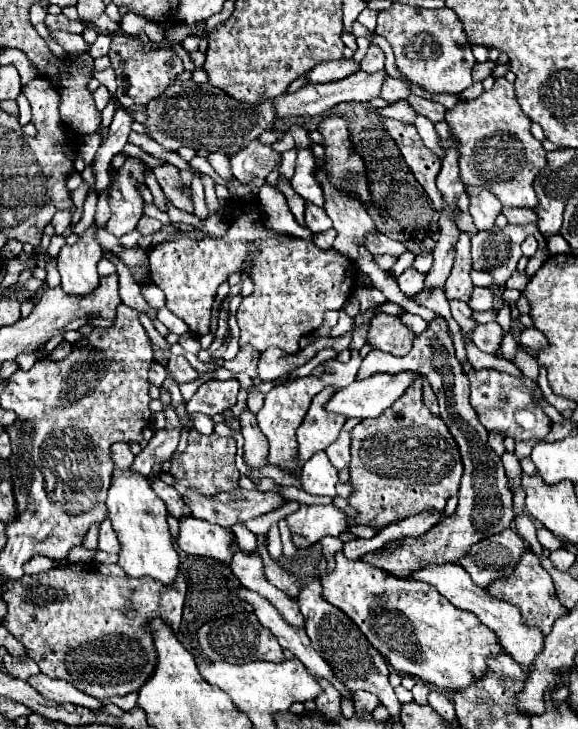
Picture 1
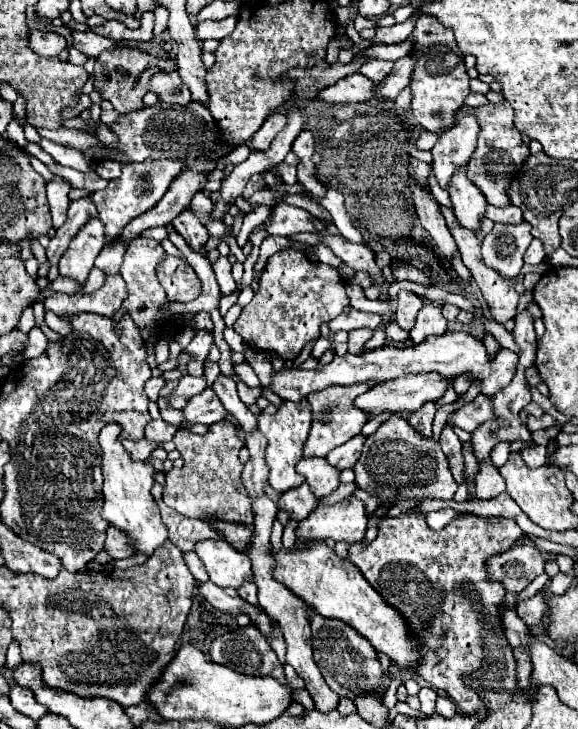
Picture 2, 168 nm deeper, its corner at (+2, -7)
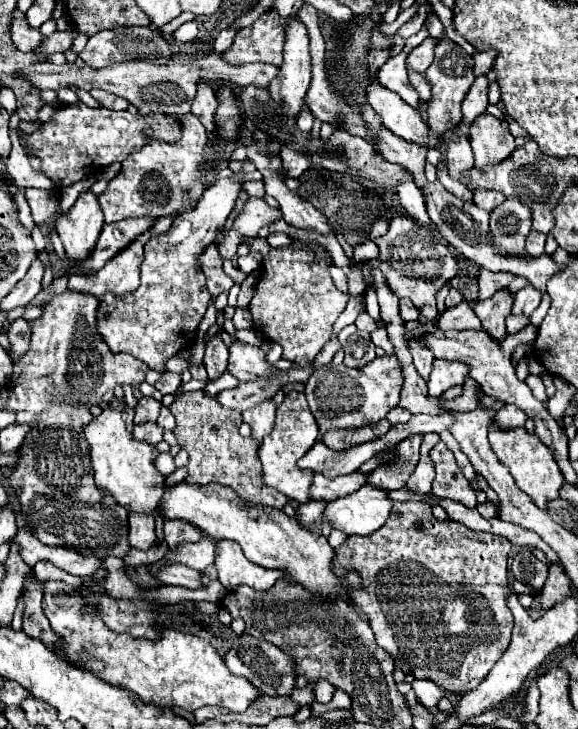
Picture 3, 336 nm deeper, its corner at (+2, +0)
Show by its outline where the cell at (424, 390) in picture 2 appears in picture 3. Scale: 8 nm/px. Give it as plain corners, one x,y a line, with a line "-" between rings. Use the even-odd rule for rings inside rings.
435,359
433,361
433,369
429,373
429,397
441,397
449,387
453,385
461,385
467,377
467,365
463,365
461,361
443,361
443,359

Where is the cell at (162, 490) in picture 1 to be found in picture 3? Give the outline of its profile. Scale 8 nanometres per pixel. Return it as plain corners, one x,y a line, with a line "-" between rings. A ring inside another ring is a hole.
165,519
165,541
167,545
173,549
175,545
179,545
181,541
201,541
203,539
203,531
197,529
193,523
183,521
183,519

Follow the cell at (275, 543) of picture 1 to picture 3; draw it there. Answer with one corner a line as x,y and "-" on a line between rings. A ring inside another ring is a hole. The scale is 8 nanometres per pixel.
191,391
179,395
171,405
171,413
177,419
177,427
173,429
179,447
189,453
187,463
187,477
189,483
221,483
231,487
243,501
249,505
263,505
263,507
277,507
283,509
287,505
287,497
263,483
261,477
261,461
257,457
259,443
251,437
239,435
241,415
223,409
215,397
203,391

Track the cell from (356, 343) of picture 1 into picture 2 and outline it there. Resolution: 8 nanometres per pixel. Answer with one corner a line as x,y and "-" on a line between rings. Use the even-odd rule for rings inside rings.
395,321
388,323
384,331
387,337
397,342
409,338
409,332
402,330

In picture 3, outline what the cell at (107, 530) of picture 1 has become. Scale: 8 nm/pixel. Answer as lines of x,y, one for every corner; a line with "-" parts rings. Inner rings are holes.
139,513
129,515
129,547
147,551
155,543
155,521
153,515
139,517

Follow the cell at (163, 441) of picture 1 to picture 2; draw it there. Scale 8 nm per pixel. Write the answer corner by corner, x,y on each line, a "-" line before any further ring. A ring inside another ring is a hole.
207,388
199,396
193,396
189,400
189,404
185,406
183,414
185,414
185,418
189,418
189,422
201,422
207,426
227,418
223,404
219,404
219,398
215,396
215,392
211,388

